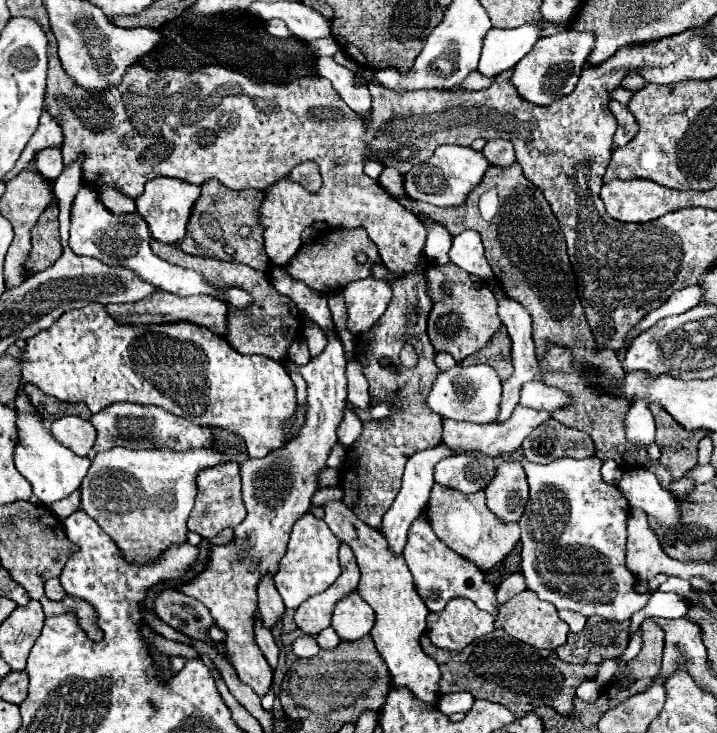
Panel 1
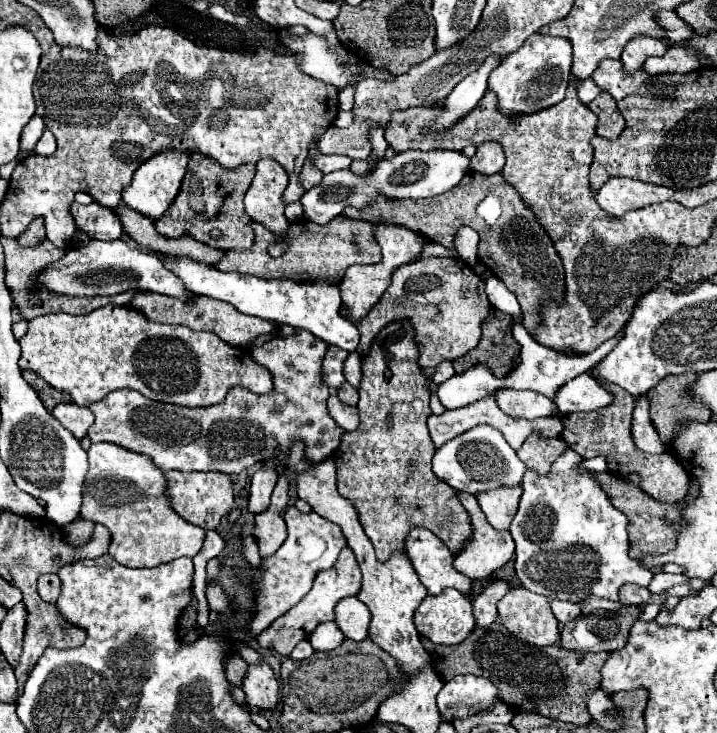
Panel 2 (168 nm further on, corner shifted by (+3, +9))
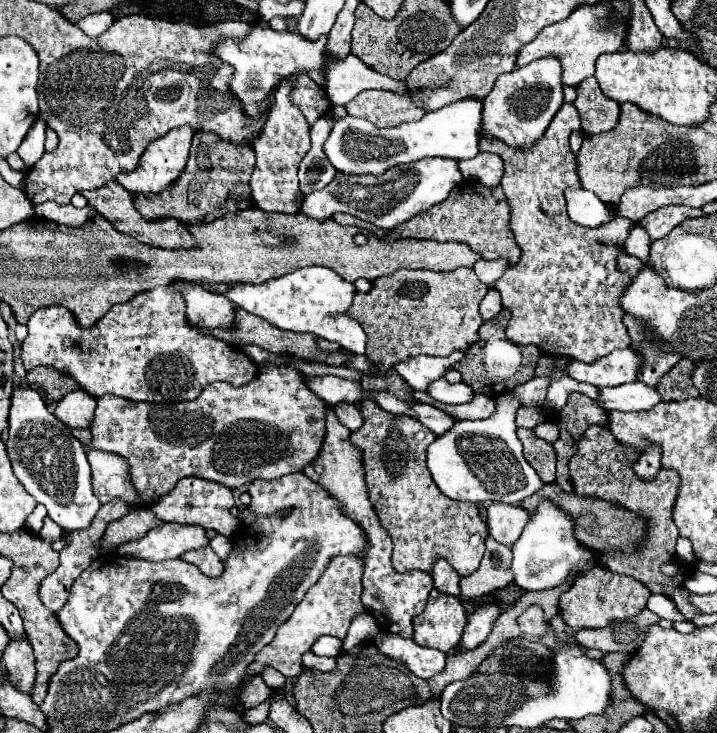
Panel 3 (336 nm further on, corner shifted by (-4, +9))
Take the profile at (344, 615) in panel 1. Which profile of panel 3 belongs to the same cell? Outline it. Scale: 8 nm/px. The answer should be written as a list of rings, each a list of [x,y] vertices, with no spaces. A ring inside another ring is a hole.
[[[360,612],[352,618],[352,624],[350,624],[350,630],[348,630],[348,636],[344,640],[344,650],[352,650],[356,648],[358,644],[362,642],[368,642],[368,640],[374,640],[378,636],[380,628],[376,624],[376,618],[370,614],[370,612]]]

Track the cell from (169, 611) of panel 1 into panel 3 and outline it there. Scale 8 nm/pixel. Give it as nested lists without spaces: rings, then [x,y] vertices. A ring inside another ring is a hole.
[[[252,676],[252,680],[248,680],[248,684],[244,684],[244,688],[240,690],[240,702],[244,708],[254,708],[262,704],[268,696],[270,696],[270,688],[260,676]]]

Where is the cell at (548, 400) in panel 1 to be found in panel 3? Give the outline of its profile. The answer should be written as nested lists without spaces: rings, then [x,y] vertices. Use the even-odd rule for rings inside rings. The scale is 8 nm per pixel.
[[[642,382],[620,384],[614,388],[598,388],[596,404],[606,412],[620,410],[620,412],[636,412],[636,410],[650,410],[660,402],[660,394],[654,388],[648,388]]]

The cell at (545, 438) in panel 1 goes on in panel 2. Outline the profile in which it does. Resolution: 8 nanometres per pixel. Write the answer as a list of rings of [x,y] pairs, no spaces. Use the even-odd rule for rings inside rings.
[[[529,436],[529,440],[525,440],[525,444],[517,450],[517,456],[527,464],[529,470],[537,472],[539,476],[545,476],[549,474],[549,468],[559,456],[559,452],[565,452],[567,448],[569,446],[563,438],[541,440],[539,436]]]

